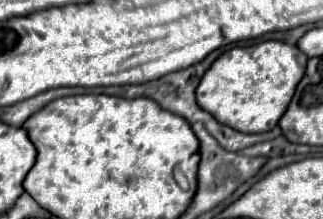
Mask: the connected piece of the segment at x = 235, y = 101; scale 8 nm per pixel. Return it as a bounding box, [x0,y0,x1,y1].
[195,41,307,133]

